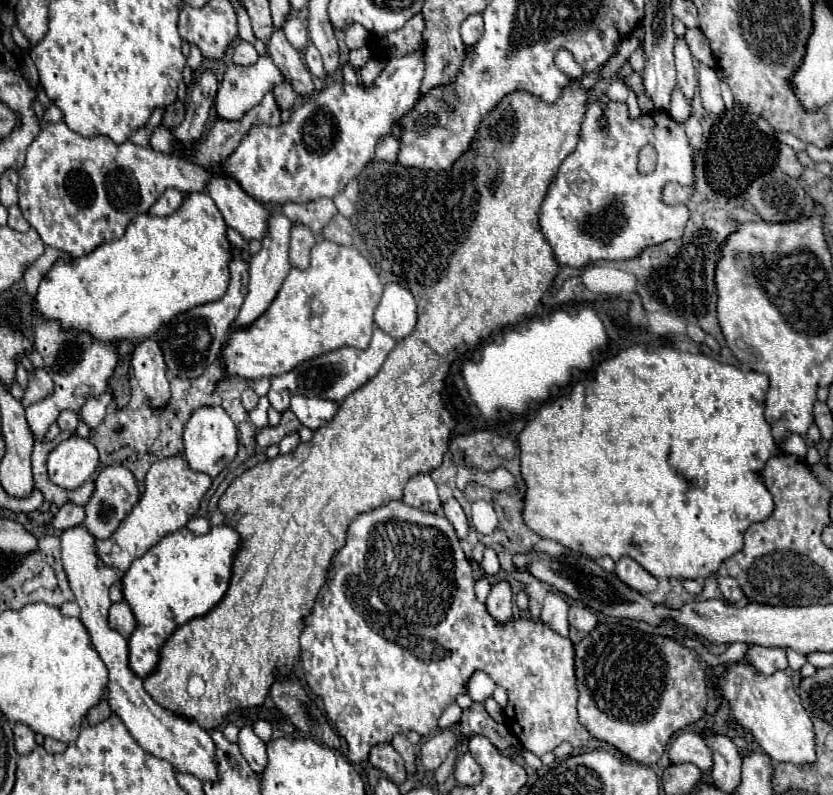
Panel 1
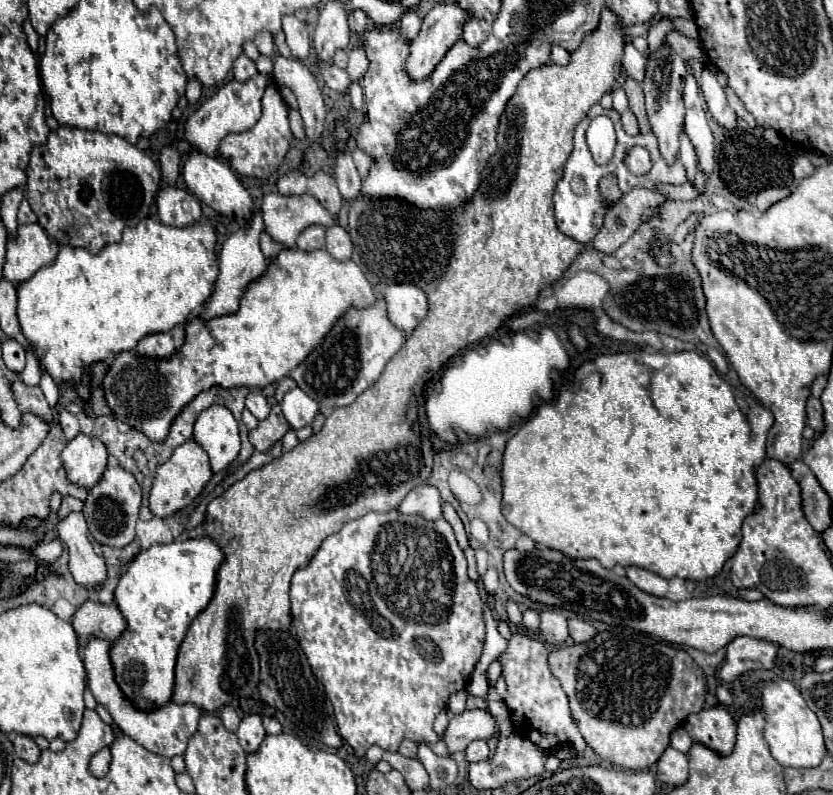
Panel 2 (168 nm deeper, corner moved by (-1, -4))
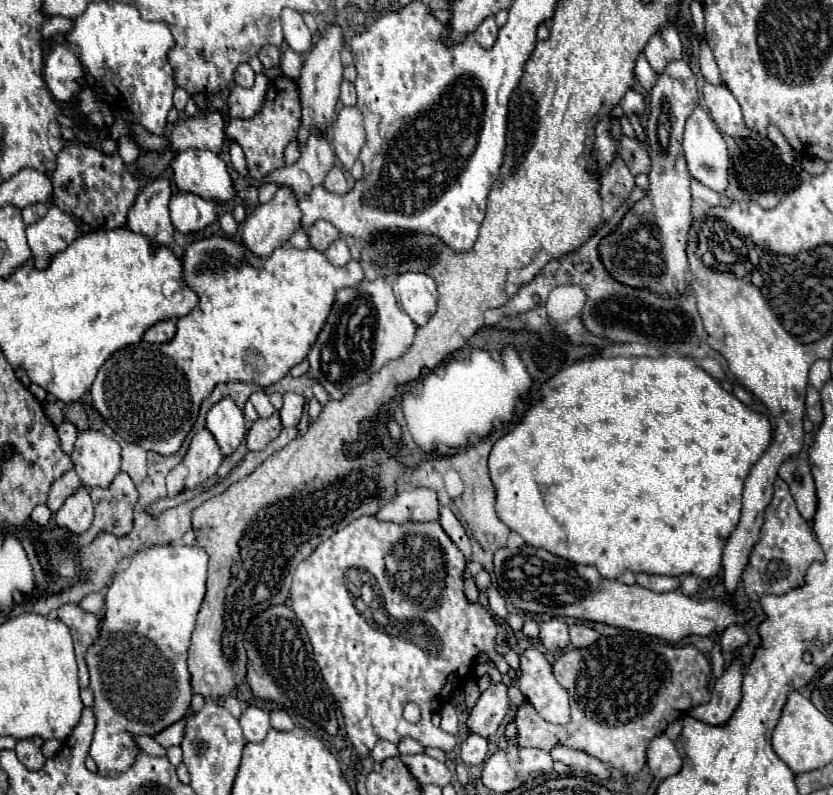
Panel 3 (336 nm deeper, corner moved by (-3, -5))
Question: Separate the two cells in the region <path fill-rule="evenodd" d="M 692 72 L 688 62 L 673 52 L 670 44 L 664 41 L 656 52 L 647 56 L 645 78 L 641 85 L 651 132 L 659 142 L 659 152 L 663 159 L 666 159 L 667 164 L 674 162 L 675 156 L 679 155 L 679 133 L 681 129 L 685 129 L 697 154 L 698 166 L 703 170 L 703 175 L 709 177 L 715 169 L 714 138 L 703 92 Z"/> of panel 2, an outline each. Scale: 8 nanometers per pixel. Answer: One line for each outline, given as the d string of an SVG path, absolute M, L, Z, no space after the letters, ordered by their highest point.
M664 41L656 52L647 56L645 78L641 83L651 132L655 134L659 142L659 152L667 164L672 164L675 156L679 155L679 133L683 129L685 120L683 103L683 89L687 75L685 63L681 56L673 52L670 44Z
M688 62L685 63L685 68L687 75L683 89L685 107L683 129L694 146L698 166L703 170L703 175L709 177L715 169L713 132L709 125L703 92Z

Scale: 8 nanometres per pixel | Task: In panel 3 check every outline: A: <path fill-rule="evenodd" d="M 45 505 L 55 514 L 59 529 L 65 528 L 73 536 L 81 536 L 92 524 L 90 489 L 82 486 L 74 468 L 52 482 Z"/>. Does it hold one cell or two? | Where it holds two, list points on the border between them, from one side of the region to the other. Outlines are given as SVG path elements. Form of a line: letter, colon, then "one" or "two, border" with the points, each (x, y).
A: two, border (81, 486), (65, 499), (55, 514)

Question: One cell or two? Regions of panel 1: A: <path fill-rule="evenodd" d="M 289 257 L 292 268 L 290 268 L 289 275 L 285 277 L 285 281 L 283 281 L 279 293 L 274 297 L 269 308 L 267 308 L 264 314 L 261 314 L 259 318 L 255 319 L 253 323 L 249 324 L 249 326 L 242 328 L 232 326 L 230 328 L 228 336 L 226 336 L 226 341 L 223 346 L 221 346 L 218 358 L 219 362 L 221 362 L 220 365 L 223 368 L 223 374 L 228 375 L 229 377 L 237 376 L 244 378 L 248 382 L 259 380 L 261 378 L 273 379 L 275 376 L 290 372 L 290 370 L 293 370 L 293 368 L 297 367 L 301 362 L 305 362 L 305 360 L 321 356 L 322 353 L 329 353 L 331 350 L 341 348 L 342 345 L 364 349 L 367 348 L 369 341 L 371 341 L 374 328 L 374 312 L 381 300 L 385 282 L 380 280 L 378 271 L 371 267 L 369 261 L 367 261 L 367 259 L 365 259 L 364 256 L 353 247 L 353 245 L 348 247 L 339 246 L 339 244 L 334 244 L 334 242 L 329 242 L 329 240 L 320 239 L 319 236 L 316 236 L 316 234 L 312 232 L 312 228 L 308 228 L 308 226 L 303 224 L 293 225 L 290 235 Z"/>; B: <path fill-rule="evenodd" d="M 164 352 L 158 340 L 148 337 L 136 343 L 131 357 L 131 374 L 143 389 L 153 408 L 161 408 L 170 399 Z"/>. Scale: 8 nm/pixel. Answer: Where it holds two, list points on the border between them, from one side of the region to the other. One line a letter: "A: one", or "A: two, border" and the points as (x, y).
A: two, border (319, 238), (309, 250), (308, 266), (303, 268), (292, 267)
B: one

